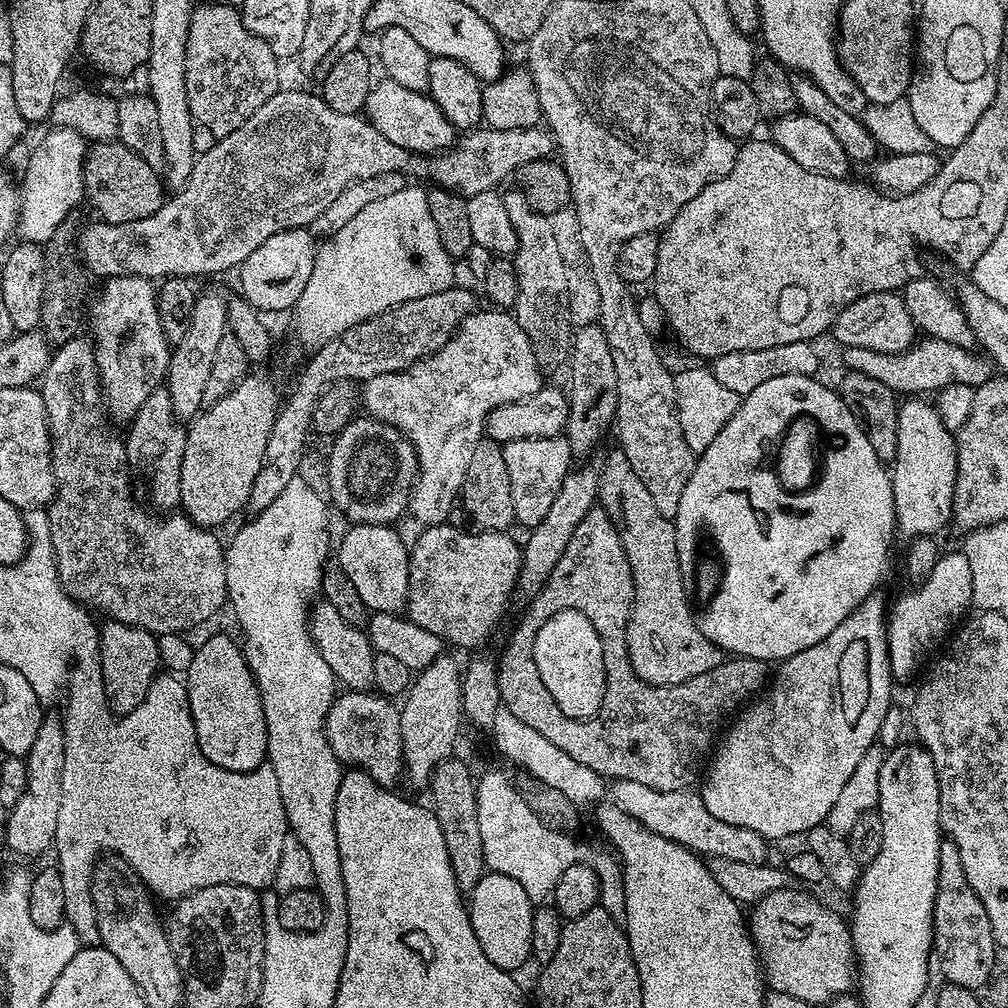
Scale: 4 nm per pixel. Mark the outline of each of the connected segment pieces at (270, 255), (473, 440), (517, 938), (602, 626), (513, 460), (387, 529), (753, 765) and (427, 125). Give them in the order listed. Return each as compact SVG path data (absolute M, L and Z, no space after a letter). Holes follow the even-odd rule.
M308 228L282 230L274 234L274 238L266 238L266 242L262 242L262 246L240 264L239 295L261 314L287 313L296 307L298 298L302 298L302 290L306 290L306 282L314 270L317 247L317 241Z
M474 310L465 320L462 321L456 333L446 342L446 346L442 346L442 350L438 350L433 356L425 356L423 360L414 362L409 368L404 368L401 372L391 372L390 374L378 374L378 378L370 378L363 381L362 384L362 408L367 415L384 420L387 424L392 424L395 428L403 432L405 436L411 440L412 445L416 447L416 462L418 465L418 479L416 487L412 489L412 498L410 501L411 515L416 515L421 520L421 525L436 525L445 523L449 519L452 507L457 507L458 501L461 499L464 491L464 479L468 473L470 466L470 454L474 450L474 446L485 435L484 419L493 412L498 406L509 404L510 402L518 402L522 398L530 398L530 394L538 394L538 390L542 387L540 380L540 372L542 366L536 361L536 355L532 349L530 338L526 334L526 330L522 330L522 326L518 326L515 315L508 310L488 310L492 312L480 312Z
M485 871L466 900L468 917L474 926L478 946L482 946L482 954L486 954L486 958L490 958L490 962L494 962L494 966L503 972L515 973L516 968L532 960L531 935L520 936L520 900L522 901L522 893L514 878L489 871Z
M599 506L591 508L586 514L586 518L582 518L582 522L578 522L578 530L574 530L568 548L562 554L558 566L554 566L554 570L545 582L539 596L529 603L532 605L529 606L528 613L521 618L520 625L511 629L510 634L516 640L508 636L504 644L504 653L498 656L497 674L500 702L515 716L528 714L524 712L540 712L534 717L534 720L542 735L550 738L550 742L554 742L554 746L566 750L566 754L570 754L570 758L574 758L578 762L582 762L582 766L594 770L601 778L642 782L642 786L650 786L654 790L662 790L663 792L682 792L695 785L692 783L695 782L696 775L698 775L697 780L701 775L702 765L705 763L725 721L737 709L743 707L752 698L750 697L752 694L757 695L765 687L768 680L768 673L766 674L768 666L765 661L758 659L731 657L725 659L714 670L706 670L706 674L698 674L698 678L690 678L685 684L675 684L670 687L654 686L646 683L642 678L638 678L638 674L634 674L634 670L630 666L628 647L626 646L626 630L634 602L634 578L630 570L630 562L626 558L626 550L622 546L620 536L613 535L611 537L612 544L600 544L600 536L596 533L609 532L612 534L615 533L615 530L614 522L608 519L608 515ZM562 612L590 616L592 622L596 624L598 632L606 634L604 636L606 642L602 646L602 660L608 660L606 680L612 680L612 682L604 686L604 690L602 690L604 698L600 698L594 714L586 722L578 722L578 724L570 722L566 716L562 716L556 710L556 704L554 704L554 700L552 700L552 696L550 696L548 688L544 686L544 680L538 672L536 660L534 660L534 664L530 662L530 644L536 642L536 636L540 636L544 626Z
M563 435L546 438L522 438L518 442L503 445L506 458L506 474L510 474L510 498L514 498L515 523L521 524L524 530L531 530L546 518L554 498L558 498L558 490L562 490L562 482L574 464L574 457L567 439Z
M352 524L349 529L340 540L338 557L346 578L350 578L358 594L362 594L362 602L369 613L403 613L408 592L409 545L404 545L403 538L395 532L397 529L387 524Z
M880 594L867 596L841 624L834 626L834 630L830 630L826 639L794 654L788 660L783 661L779 668L780 673L776 677L774 675L771 677L770 687L756 701L761 700L757 704L749 703L746 710L741 711L727 725L728 733L726 733L726 728L723 733L724 741L722 741L722 736L719 743L715 745L714 755L711 757L712 765L710 765L711 760L707 765L706 775L703 777L703 780L705 779L704 788L699 789L700 797L706 802L706 810L710 810L710 814L714 814L714 818L722 818L722 822L730 822L730 826L742 826L746 830L754 830L754 834L764 837L769 842L784 840L787 836L800 838L811 828L823 825L828 819L831 808L834 807L834 802L838 802L838 794L842 794L846 782L850 782L850 774L854 774L854 770L858 770L858 762L862 762L862 758L866 758L866 754L873 751L874 745L877 743L879 728L882 726L883 719L886 718L888 708L894 704L894 699L892 699L894 660L890 655L890 612L886 604L884 608L883 598L880 597Z
M387 78L381 81L373 85L364 111L366 118L380 134L385 134L396 146L402 146L419 156L444 151L455 143L456 129L427 93L407 90L398 82Z

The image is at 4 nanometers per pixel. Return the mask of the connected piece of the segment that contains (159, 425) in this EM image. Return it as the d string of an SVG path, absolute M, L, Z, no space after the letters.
M161 386L142 402L138 414L127 425L126 447L129 461L140 467L144 480L148 483L147 503L153 509L168 514L180 508L180 491L182 490L182 454L186 454L185 425L174 414L167 387Z

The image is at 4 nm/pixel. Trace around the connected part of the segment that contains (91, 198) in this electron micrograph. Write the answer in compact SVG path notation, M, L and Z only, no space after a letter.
M96 142L84 158L84 195L103 223L121 224L150 218L154 210L164 205L166 188L161 173L142 162L134 150L119 142Z

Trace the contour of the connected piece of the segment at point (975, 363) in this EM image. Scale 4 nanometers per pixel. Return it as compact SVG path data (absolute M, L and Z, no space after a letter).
M931 338L917 339L912 347L904 352L882 354L878 350L862 350L861 348L844 348L844 368L850 372L866 374L897 394L908 398L916 398L921 394L935 394L946 386L968 384L977 388L982 382L994 375L994 365L987 355L981 354L972 348L963 348L954 342L944 342Z

